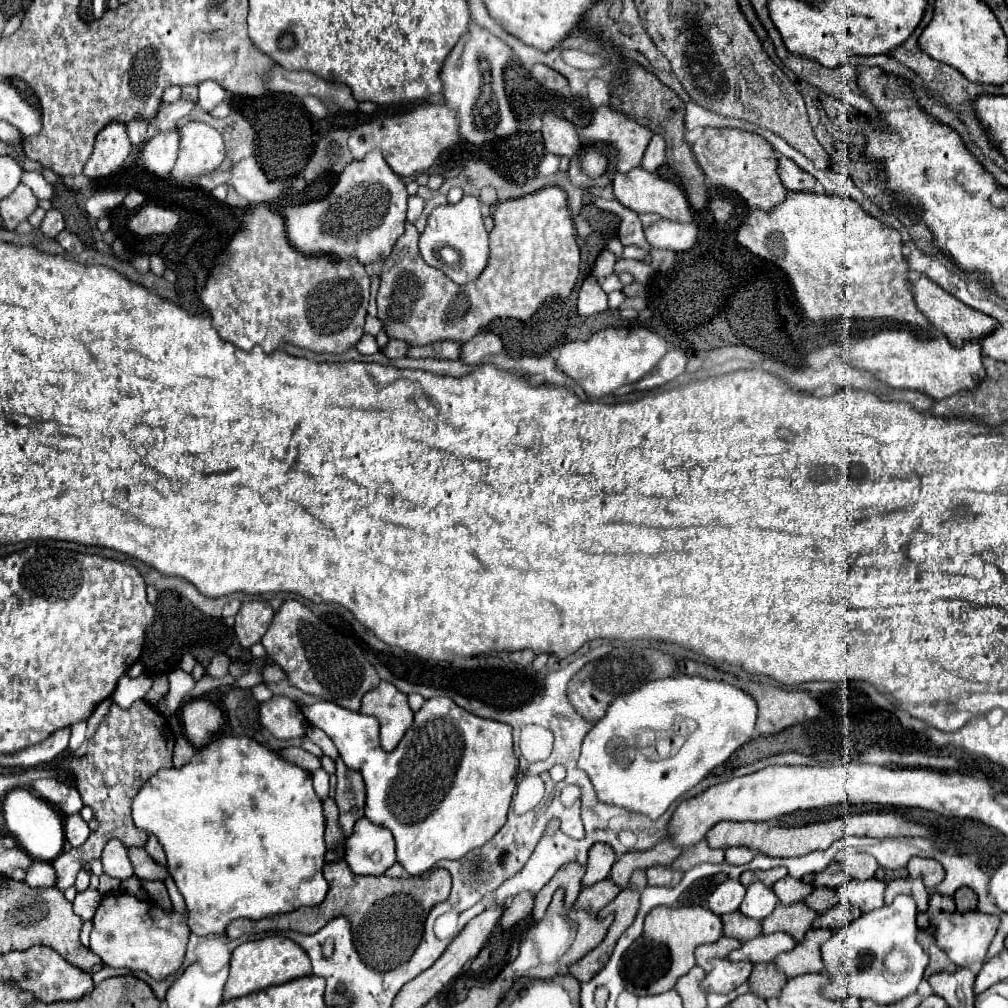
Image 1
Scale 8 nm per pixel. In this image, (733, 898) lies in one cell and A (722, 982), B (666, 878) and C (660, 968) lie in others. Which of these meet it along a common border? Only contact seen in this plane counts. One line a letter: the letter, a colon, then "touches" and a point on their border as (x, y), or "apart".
A: apart
B: apart
C: touches (713, 911)

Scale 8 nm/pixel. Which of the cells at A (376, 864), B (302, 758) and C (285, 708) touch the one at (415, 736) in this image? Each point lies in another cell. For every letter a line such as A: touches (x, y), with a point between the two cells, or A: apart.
A: touches (388, 829)
B: apart
C: touches (305, 717)

